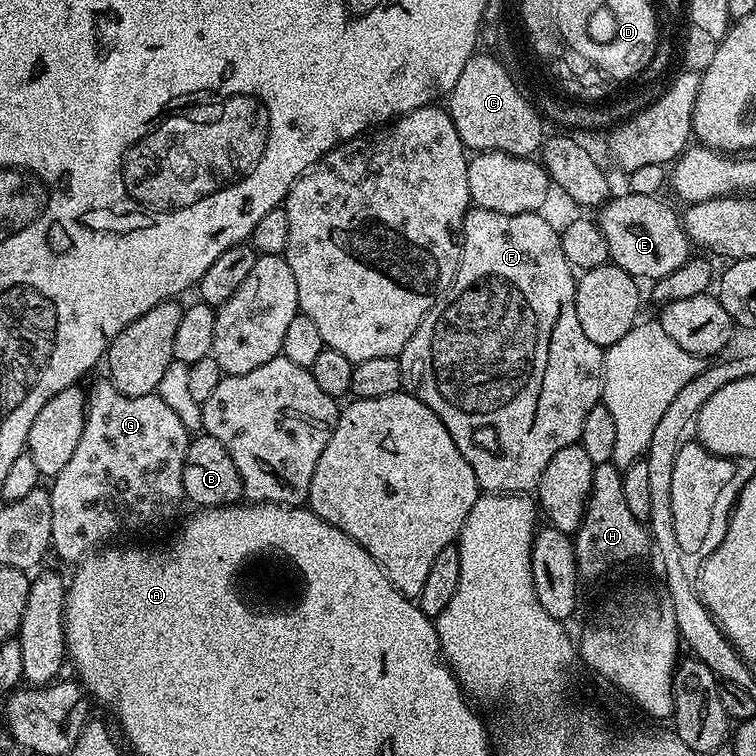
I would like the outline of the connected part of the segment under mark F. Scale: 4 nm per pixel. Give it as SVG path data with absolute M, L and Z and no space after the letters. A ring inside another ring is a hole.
M475 206L469 207L464 219L462 243L460 244L460 265L447 297L448 304L437 302L422 318L418 330L406 342L406 346L398 357L402 374L403 391L410 393L418 402L430 406L434 414L450 430L450 438L454 438L454 446L462 450L462 458L470 462L474 470L474 478L481 489L488 494L528 494L535 489L542 478L542 470L546 470L546 462L558 454L566 446L577 443L582 434L582 426L586 423L586 414L601 403L604 390L604 353L582 331L582 322L578 322L576 309L577 273L572 264L566 262L566 254L562 254L562 242L557 225L552 225L539 211L520 214L495 213Z

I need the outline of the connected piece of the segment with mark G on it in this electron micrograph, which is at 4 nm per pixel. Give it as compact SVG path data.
M101 378L96 385L86 392L86 407L84 410L84 425L82 426L82 438L78 438L78 446L74 450L74 454L70 458L70 462L66 462L66 466L62 466L62 470L51 481L50 484L50 530L52 531L51 551L57 552L64 560L73 560L79 562L85 556L97 551L101 546L107 545L115 538L119 532L136 532L139 528L148 528L151 524L160 524L163 520L172 520L180 512L180 503L185 503L184 487L182 486L182 466L186 462L186 450L190 439L190 430L180 418L178 414L174 414L174 410L170 410L170 406L166 406L166 402L162 402L162 398L158 394L151 396L127 396L122 394L112 385L111 380Z

